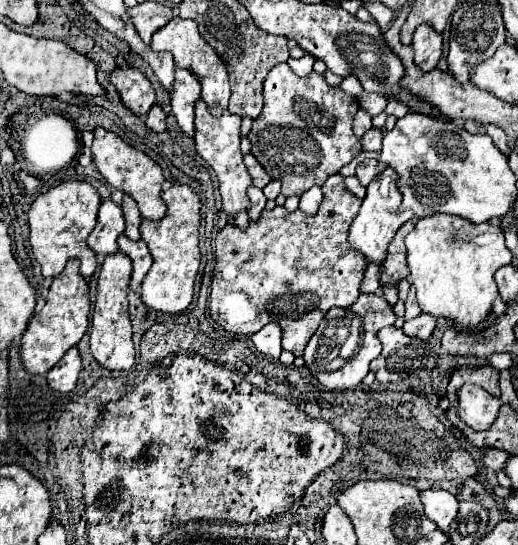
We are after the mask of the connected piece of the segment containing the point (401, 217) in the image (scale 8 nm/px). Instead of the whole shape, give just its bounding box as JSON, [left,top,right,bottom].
[348,167,414,263]

